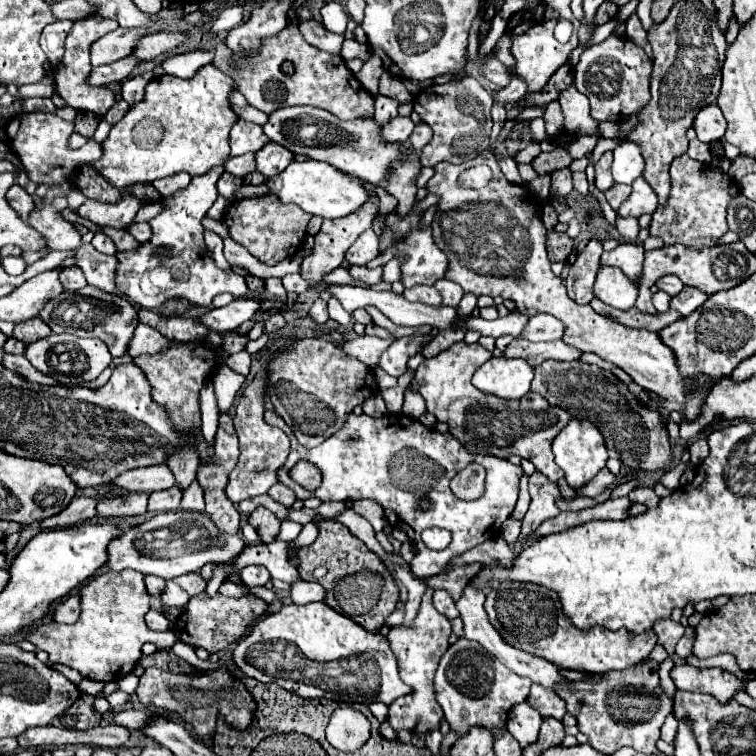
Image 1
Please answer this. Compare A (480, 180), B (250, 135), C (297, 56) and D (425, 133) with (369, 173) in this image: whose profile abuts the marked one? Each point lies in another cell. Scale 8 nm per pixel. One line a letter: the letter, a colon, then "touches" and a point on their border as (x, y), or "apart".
A: apart
B: touches (265, 133)
C: touches (324, 109)
D: touches (412, 146)

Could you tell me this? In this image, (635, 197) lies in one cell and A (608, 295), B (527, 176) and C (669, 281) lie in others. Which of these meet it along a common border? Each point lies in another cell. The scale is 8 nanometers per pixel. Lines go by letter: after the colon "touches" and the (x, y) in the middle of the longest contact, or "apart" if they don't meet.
A: apart
B: apart
C: apart

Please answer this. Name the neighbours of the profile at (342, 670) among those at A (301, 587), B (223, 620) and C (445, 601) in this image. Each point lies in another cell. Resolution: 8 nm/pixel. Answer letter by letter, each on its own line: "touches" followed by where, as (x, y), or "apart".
A: touches (308, 602)
B: touches (251, 626)
C: apart

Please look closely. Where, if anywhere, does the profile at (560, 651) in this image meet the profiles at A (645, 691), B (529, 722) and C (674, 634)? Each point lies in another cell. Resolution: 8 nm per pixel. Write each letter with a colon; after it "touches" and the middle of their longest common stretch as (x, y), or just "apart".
A: touches (619, 670)
B: apart
C: touches (655, 634)

